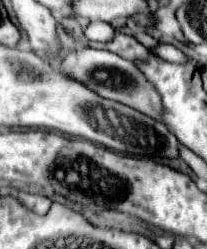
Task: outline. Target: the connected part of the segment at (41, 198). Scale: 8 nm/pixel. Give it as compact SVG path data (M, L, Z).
M27 193L29 195L29 201L27 201L27 207L39 215L45 215L51 207L51 199L47 199L45 195L33 195L33 193Z

